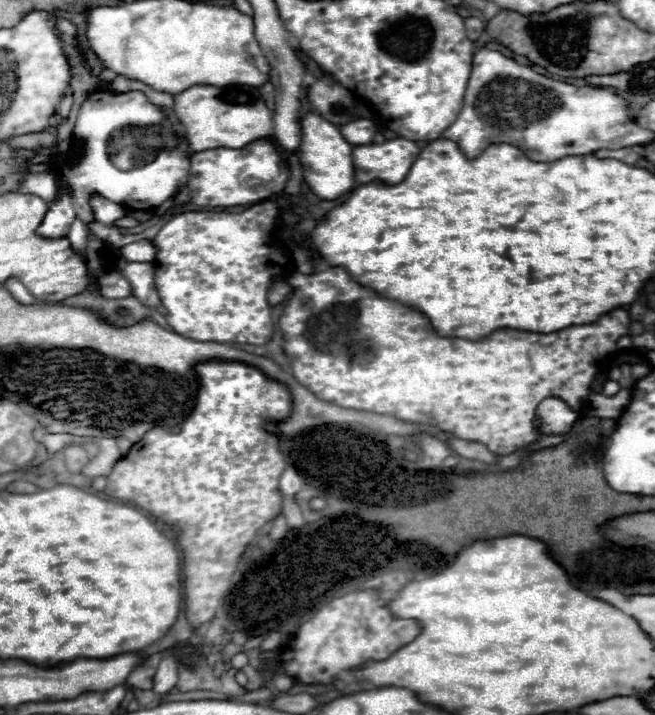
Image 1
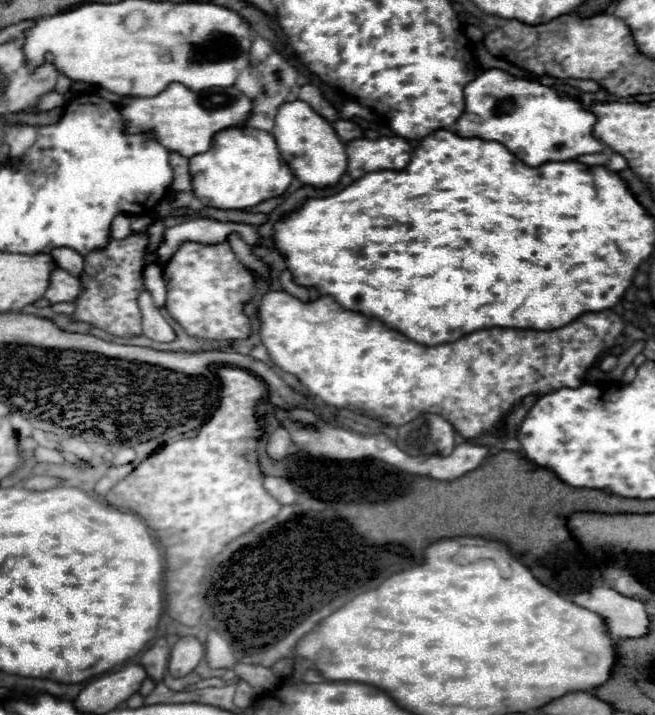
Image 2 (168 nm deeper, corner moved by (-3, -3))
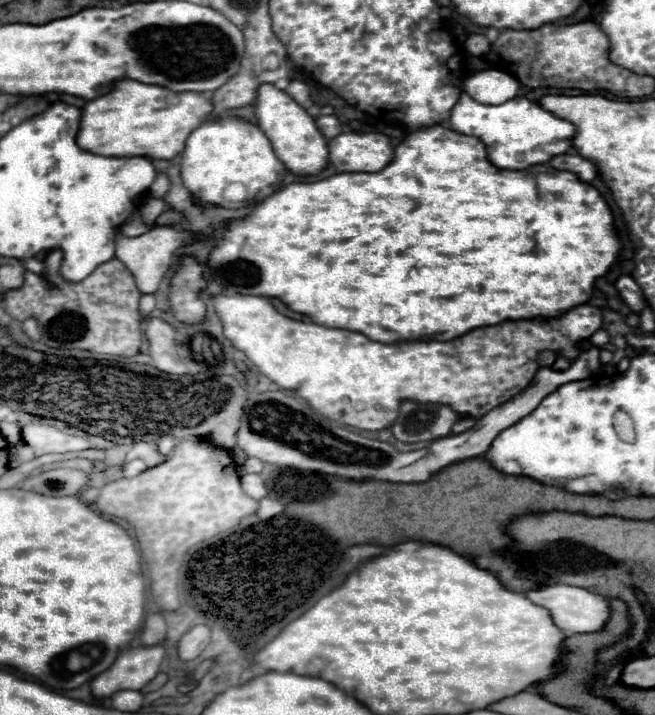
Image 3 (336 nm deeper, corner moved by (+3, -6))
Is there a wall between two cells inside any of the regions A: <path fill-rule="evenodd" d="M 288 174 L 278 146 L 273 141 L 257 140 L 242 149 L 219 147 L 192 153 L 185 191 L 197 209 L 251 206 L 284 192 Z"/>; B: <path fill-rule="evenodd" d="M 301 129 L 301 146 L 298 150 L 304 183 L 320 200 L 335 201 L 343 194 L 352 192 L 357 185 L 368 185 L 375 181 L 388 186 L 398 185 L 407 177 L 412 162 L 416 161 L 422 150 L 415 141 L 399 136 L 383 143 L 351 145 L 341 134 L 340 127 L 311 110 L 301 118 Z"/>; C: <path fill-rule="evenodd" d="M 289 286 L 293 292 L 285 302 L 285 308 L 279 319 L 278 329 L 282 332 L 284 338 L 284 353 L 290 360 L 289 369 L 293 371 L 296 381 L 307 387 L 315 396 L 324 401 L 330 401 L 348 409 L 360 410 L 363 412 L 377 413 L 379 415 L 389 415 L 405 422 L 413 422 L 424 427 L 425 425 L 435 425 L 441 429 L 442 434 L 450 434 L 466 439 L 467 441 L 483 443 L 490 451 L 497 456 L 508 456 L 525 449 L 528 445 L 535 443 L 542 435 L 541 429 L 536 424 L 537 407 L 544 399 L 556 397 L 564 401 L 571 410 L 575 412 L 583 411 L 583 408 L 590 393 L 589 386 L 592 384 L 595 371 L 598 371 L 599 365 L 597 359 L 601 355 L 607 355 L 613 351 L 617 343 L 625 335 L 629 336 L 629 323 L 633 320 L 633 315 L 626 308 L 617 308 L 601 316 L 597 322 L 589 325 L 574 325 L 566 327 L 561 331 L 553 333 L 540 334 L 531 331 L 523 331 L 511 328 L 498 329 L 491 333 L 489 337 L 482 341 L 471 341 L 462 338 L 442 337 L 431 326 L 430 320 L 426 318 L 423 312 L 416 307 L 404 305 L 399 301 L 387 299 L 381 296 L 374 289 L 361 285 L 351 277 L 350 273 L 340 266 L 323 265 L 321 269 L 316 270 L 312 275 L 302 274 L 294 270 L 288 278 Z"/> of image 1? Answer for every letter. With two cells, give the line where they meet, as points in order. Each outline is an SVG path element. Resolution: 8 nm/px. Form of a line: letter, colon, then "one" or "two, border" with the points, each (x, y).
A: one
B: two, border (354, 146), (352, 163), (354, 178), (357, 184)
C: one

